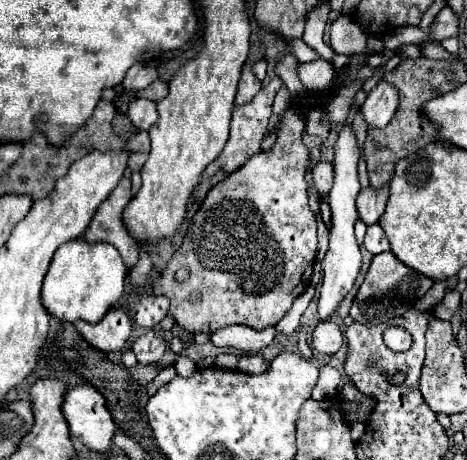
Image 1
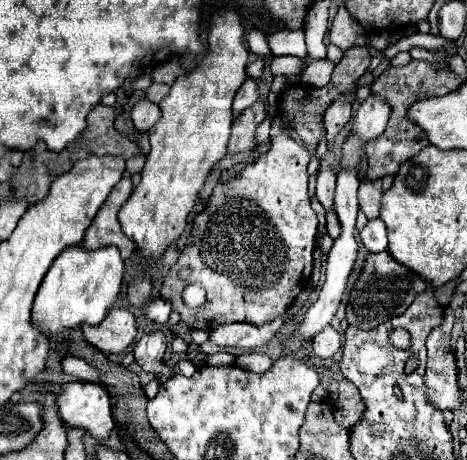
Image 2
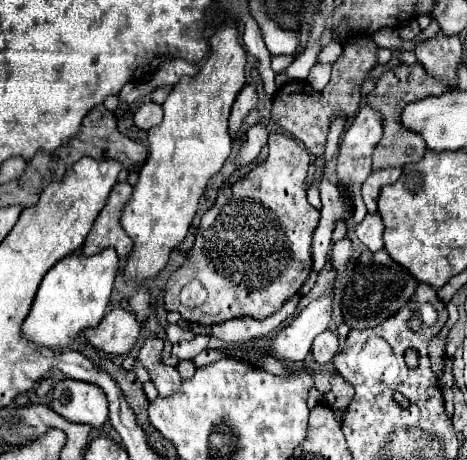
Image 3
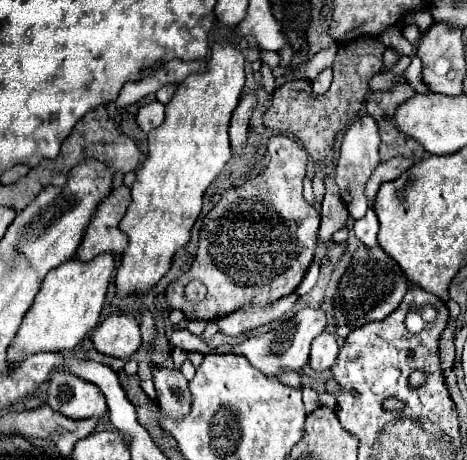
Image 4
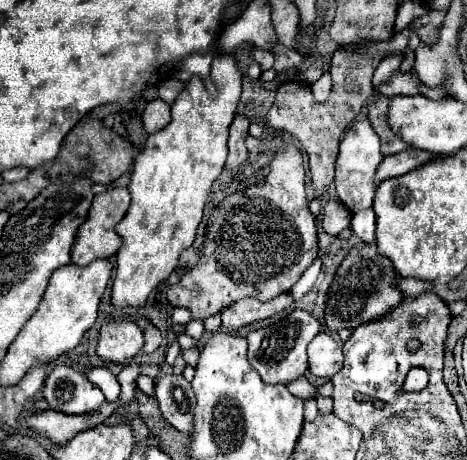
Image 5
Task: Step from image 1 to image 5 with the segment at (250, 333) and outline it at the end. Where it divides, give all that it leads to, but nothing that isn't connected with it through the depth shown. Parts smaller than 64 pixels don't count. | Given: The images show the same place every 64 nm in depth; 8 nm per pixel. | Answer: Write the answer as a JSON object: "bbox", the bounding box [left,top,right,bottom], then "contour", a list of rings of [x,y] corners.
{"bbox":[222,294,292,330],"contour":[[[280,294],[268,302],[260,302],[256,298],[242,298],[236,304],[230,304],[228,308],[222,310],[222,326],[226,330],[238,330],[240,326],[270,318],[290,304],[292,304],[290,294]]]}

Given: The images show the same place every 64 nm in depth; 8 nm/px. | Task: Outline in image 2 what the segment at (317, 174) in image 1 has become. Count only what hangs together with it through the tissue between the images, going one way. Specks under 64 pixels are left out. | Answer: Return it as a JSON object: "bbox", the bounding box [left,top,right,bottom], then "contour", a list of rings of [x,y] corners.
{"bbox":[316,168,336,210],"contour":[[[320,168],[316,180],[316,196],[326,210],[334,210],[334,186],[336,186],[336,174],[328,168]]]}

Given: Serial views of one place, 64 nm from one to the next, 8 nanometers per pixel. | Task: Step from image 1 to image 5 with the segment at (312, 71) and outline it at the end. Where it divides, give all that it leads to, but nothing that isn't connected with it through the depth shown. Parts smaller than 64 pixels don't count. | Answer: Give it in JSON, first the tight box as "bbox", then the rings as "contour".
{"bbox":[310,72,332,104],"contour":[[[328,72],[322,74],[322,76],[310,86],[310,90],[312,90],[312,94],[314,94],[314,100],[320,102],[320,104],[324,104],[324,102],[328,100],[328,96],[330,96],[330,90],[332,90],[330,74],[328,74]]]}

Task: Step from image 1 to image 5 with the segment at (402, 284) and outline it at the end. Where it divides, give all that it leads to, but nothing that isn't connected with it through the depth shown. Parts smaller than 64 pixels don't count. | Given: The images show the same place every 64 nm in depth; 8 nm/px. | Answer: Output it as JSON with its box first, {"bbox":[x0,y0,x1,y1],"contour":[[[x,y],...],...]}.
{"bbox":[326,242,402,332],"contour":[[[358,242],[344,258],[344,262],[338,266],[336,276],[328,290],[326,300],[326,328],[330,332],[338,330],[354,330],[356,326],[384,316],[390,308],[398,306],[402,296],[400,290],[392,284],[396,278],[396,270],[392,268],[392,262],[376,252],[376,244],[364,244]]]}

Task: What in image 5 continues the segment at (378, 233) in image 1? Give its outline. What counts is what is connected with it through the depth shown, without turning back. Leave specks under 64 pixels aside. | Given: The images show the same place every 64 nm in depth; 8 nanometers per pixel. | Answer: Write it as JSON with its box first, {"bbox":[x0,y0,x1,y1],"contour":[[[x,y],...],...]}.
{"bbox":[350,208,376,244],"contour":[[[368,208],[368,210],[354,212],[350,228],[362,242],[372,244],[374,242],[374,230],[376,230],[376,214],[374,214],[374,210]]]}

